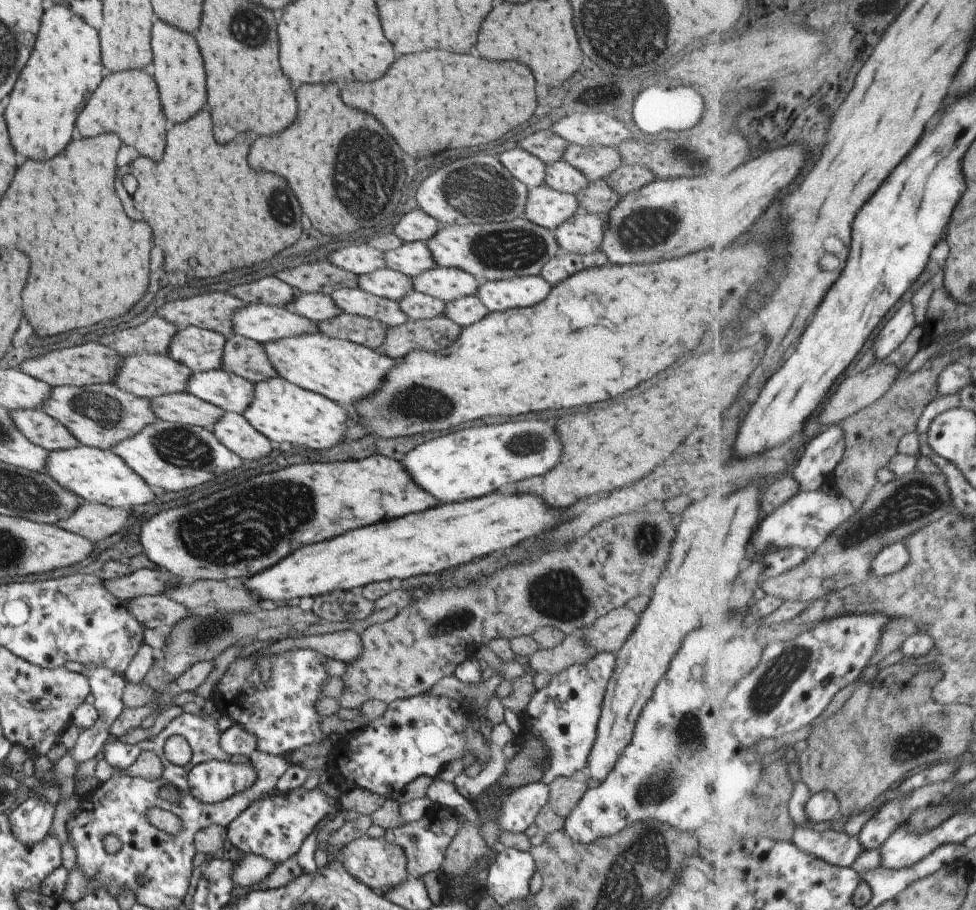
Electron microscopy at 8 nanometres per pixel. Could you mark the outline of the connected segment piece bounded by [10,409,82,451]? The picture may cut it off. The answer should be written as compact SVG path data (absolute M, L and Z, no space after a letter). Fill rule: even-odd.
M38 409L10 411L11 421L30 442L47 451L71 449L82 445L69 430L55 418Z

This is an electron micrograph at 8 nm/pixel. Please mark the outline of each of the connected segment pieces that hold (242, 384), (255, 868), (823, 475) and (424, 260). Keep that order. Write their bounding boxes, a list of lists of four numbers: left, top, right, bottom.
[[186,369,255,414],[231,853,277,889],[790,424,846,491],[385,241,438,277]]

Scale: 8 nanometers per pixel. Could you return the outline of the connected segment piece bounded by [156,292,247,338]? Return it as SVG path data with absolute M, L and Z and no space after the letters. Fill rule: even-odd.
M216 292L165 303L156 313L179 329L198 327L230 338L236 335L232 316L246 305L247 303L230 293Z

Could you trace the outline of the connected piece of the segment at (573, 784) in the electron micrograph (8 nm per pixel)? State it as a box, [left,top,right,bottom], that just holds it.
[549,771,588,819]

